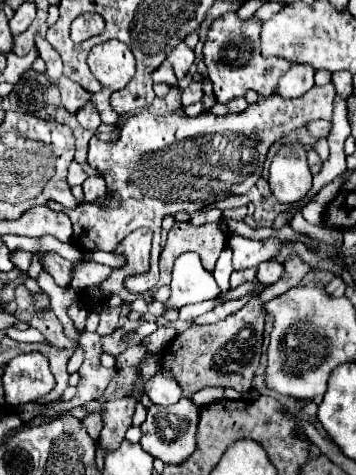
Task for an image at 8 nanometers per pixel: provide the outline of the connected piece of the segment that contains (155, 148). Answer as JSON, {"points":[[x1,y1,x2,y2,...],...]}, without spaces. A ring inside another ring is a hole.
{"points":[[324,85,314,87,298,99,278,99,278,95,260,99,260,105,250,105,246,113,240,115,216,117,214,113,202,113,188,117,170,113,156,117,142,111,126,121,118,143,102,143,98,137,92,137,88,145,88,165,106,179,106,185,114,191,114,203,110,203,110,207,85,203,66,209,55,201,48,201,47,206,70,217,74,229,72,243,82,251,114,251,134,229,152,229,150,271,142,275,142,283,134,289,148,291,158,283,162,219,178,211,194,213,224,197,248,193,260,179,270,145,314,119,330,121,332,101,334,85],[138,187,144,187,144,193]]}

